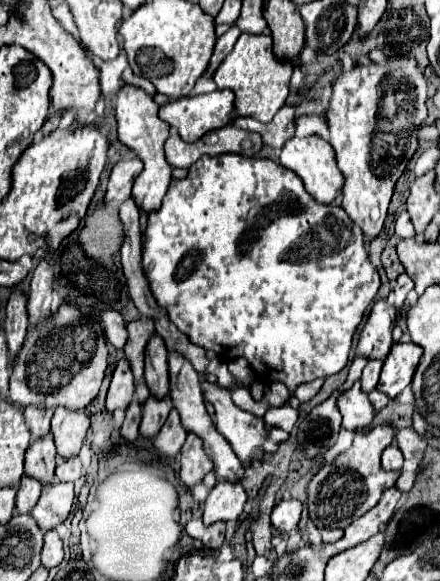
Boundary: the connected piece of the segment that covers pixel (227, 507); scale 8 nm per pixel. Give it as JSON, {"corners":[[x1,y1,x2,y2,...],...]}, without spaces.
{"corners":[[218,480,210,496,206,498,204,504,204,522,212,524,218,520,238,520,238,516,244,510,248,496,246,490,240,482,230,482,230,480]]}

